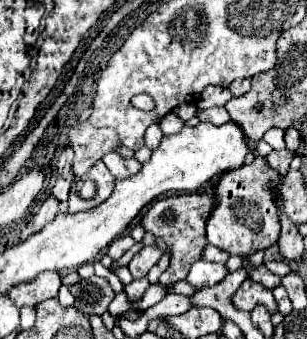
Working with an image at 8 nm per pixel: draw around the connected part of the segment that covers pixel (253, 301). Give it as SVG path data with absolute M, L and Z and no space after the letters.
M246 279L240 289L236 291L234 295L234 305L238 309L244 309L244 311L252 311L258 303L266 305L270 309L270 313L276 313L276 301L274 301L274 295L270 289L262 287L260 283L252 281L252 279Z

